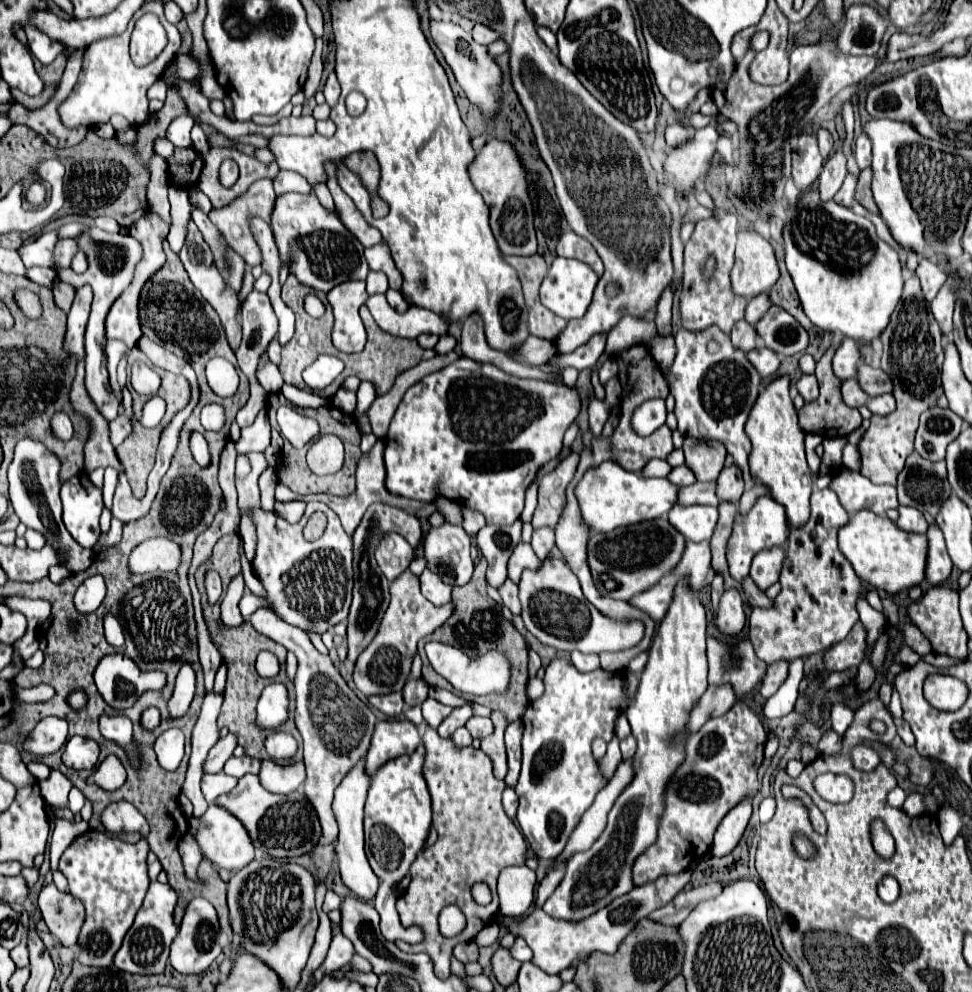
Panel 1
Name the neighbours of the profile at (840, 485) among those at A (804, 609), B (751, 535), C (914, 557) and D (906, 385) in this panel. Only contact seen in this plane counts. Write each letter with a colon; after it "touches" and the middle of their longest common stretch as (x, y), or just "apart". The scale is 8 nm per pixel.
A: touches (839, 500)
B: apart
C: touches (868, 510)
D: touches (874, 482)

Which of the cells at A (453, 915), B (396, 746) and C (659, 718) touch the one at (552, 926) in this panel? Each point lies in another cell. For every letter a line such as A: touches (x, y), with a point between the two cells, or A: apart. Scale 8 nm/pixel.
A: apart
B: apart
C: touches (586, 916)

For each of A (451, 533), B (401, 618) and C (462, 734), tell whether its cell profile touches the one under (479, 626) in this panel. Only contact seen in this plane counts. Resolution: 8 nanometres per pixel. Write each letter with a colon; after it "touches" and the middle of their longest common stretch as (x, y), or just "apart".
A: touches (468, 580)
B: touches (443, 623)
C: apart

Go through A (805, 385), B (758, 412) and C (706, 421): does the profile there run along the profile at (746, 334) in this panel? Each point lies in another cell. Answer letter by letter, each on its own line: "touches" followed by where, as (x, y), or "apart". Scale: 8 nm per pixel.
A: apart
B: apart
C: touches (734, 345)

